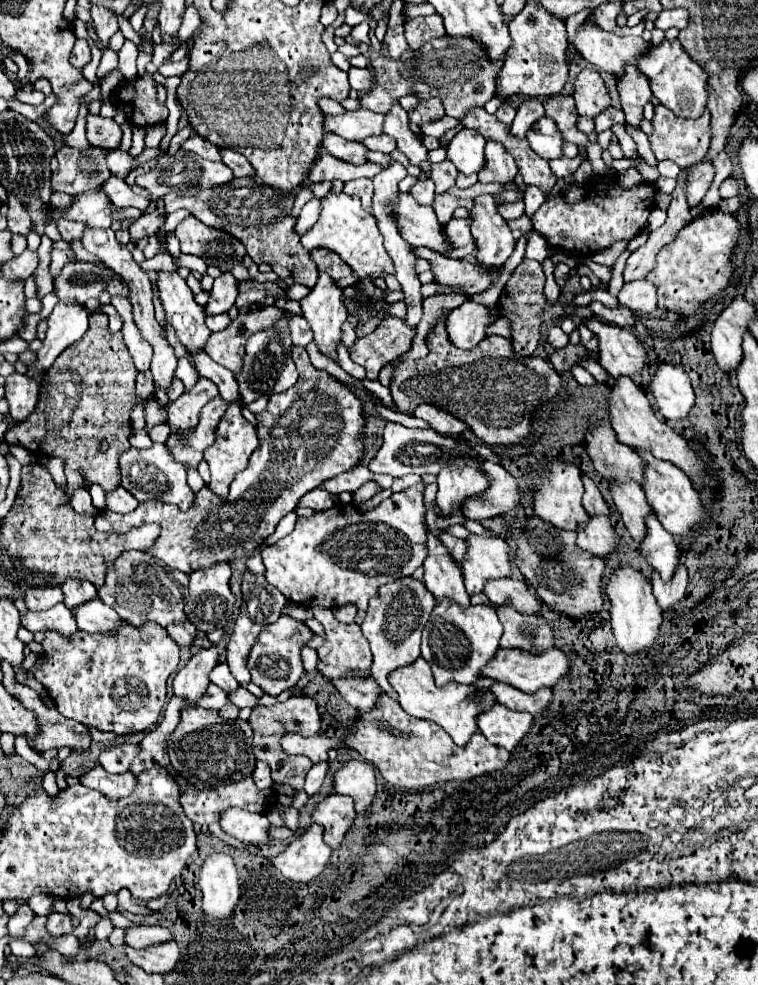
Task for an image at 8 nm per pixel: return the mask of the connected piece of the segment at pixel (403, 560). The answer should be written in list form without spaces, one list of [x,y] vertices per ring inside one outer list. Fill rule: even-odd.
[[[424,482],[410,486],[398,494],[386,498],[372,512],[358,512],[352,504],[336,504],[330,510],[314,512],[310,518],[300,516],[296,528],[280,538],[276,544],[262,548],[262,560],[266,566],[266,580],[274,584],[290,602],[300,606],[334,608],[334,604],[354,604],[358,610],[366,610],[370,598],[378,596],[382,584],[394,582],[402,576],[412,576],[428,556],[426,546],[426,508],[424,508]]]

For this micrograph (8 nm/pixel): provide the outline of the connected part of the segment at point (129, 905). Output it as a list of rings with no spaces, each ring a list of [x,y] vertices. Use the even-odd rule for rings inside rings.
[[[119,891],[117,893],[117,899],[119,908],[133,914],[149,915],[154,913],[154,911],[145,906],[137,905],[137,903],[133,901],[130,891]]]

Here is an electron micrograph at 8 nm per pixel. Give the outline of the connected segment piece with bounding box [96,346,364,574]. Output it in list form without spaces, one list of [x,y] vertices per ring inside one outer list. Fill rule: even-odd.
[[[294,346],[292,348],[292,360],[300,372],[300,378],[290,390],[270,396],[266,412],[256,416],[258,418],[256,430],[258,430],[260,444],[254,450],[254,454],[250,456],[246,470],[236,474],[236,480],[232,482],[230,494],[226,498],[216,500],[216,496],[210,494],[210,490],[200,490],[196,494],[194,506],[188,510],[188,514],[182,514],[176,506],[170,506],[164,502],[142,502],[134,512],[130,512],[126,516],[102,510],[96,516],[96,530],[126,534],[132,528],[138,528],[142,524],[158,522],[162,532],[158,536],[158,544],[152,546],[152,556],[166,562],[170,568],[192,574],[194,570],[210,568],[212,564],[232,562],[240,556],[250,556],[276,530],[280,518],[296,508],[296,502],[306,492],[314,490],[316,486],[320,486],[328,478],[334,478],[342,472],[352,470],[356,466],[356,462],[360,460],[362,450],[364,450],[364,440],[360,434],[360,428],[364,424],[360,400],[348,388],[344,388],[334,376],[330,376],[328,372],[316,370],[310,364],[304,348],[298,350]]]

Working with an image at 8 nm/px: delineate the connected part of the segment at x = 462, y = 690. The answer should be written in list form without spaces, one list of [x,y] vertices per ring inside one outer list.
[[[418,658],[414,664],[390,674],[390,684],[400,696],[400,706],[410,716],[430,720],[442,726],[458,746],[466,746],[472,740],[472,736],[478,732],[478,716],[496,704],[496,694],[484,686],[466,686],[450,682],[444,688],[438,688],[424,658]]]

